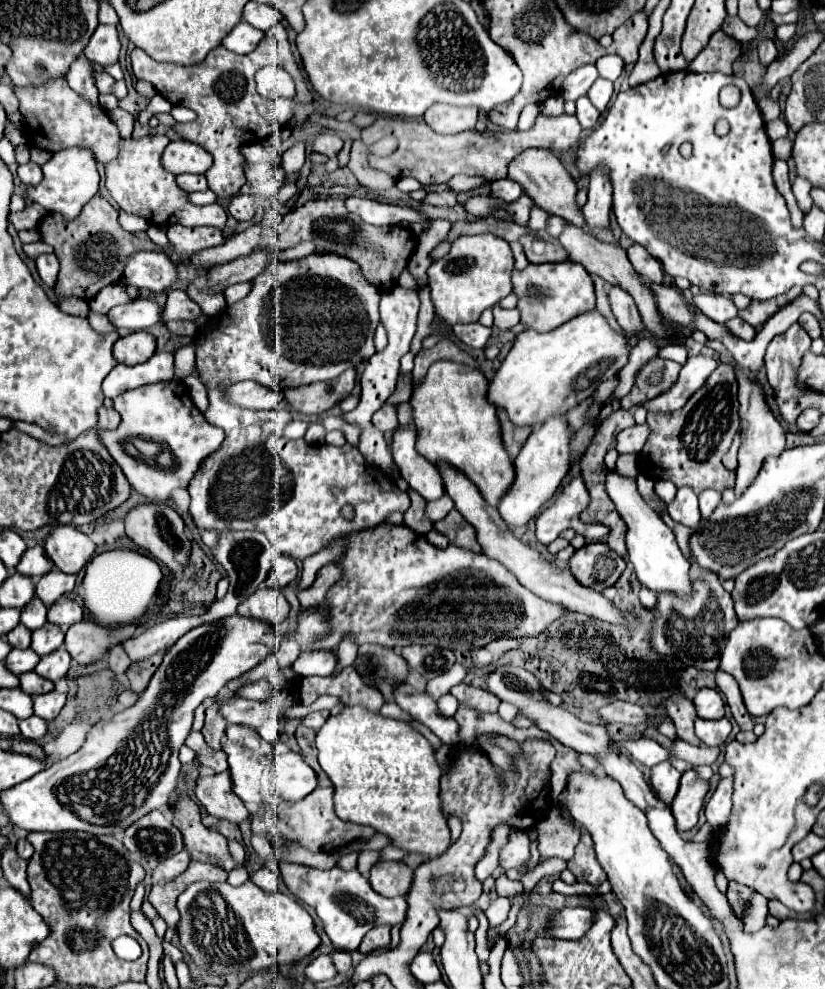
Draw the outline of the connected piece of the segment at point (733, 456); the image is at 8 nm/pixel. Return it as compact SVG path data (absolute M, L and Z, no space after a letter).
M741 430L739 431L739 434L735 437L735 442L731 444L731 448L729 448L729 452L725 454L725 458L723 458L723 464L729 468L729 470L735 470L738 466L738 450L741 444L741 438L740 438Z

